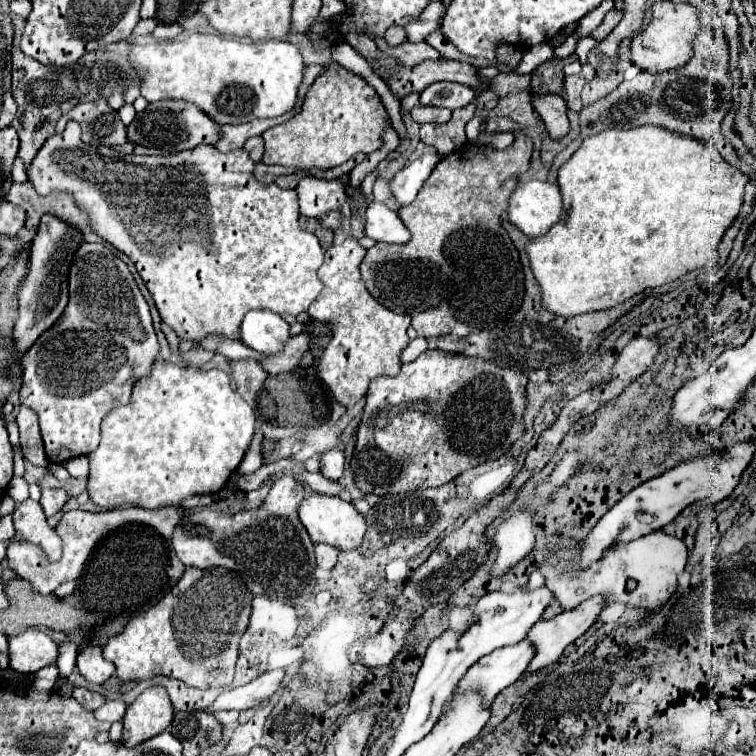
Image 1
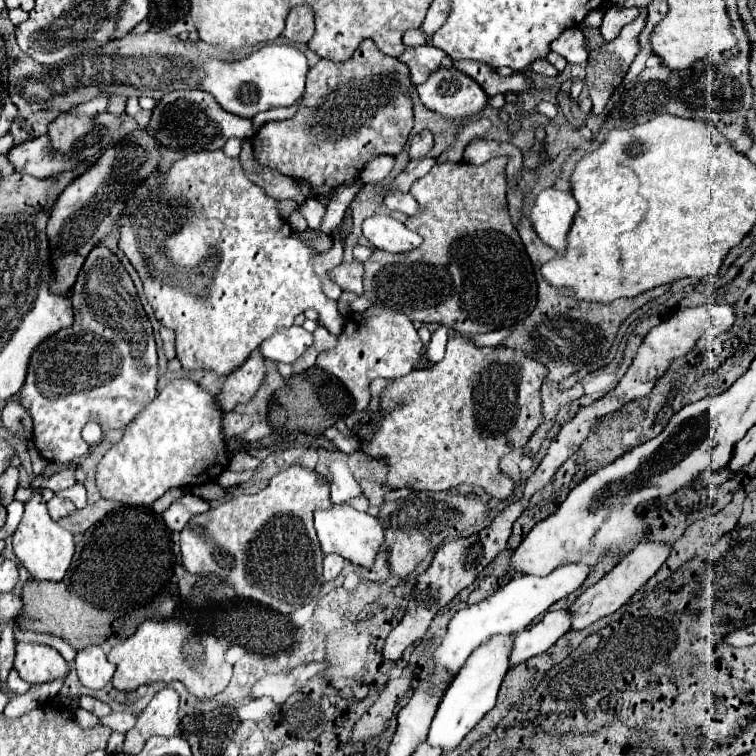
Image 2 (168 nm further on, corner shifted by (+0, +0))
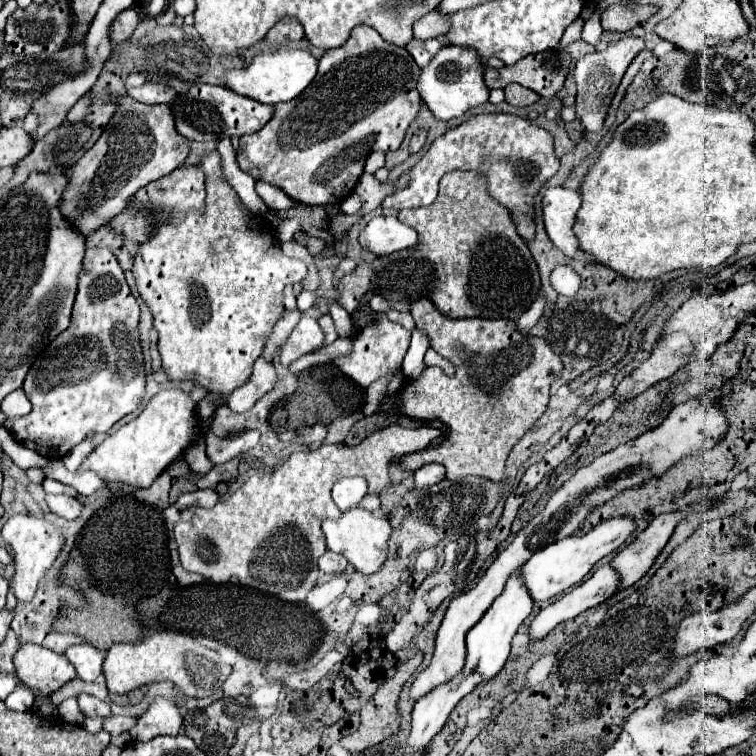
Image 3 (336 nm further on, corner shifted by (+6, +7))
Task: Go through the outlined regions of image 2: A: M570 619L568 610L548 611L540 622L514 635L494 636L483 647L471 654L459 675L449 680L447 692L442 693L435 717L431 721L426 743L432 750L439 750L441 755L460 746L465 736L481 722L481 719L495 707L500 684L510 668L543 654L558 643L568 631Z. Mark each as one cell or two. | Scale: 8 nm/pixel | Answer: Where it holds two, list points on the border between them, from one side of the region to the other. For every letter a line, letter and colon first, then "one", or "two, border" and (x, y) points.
A: two, border (514, 635), (511, 641), (510, 652), (507, 656), (507, 664), (510, 667)

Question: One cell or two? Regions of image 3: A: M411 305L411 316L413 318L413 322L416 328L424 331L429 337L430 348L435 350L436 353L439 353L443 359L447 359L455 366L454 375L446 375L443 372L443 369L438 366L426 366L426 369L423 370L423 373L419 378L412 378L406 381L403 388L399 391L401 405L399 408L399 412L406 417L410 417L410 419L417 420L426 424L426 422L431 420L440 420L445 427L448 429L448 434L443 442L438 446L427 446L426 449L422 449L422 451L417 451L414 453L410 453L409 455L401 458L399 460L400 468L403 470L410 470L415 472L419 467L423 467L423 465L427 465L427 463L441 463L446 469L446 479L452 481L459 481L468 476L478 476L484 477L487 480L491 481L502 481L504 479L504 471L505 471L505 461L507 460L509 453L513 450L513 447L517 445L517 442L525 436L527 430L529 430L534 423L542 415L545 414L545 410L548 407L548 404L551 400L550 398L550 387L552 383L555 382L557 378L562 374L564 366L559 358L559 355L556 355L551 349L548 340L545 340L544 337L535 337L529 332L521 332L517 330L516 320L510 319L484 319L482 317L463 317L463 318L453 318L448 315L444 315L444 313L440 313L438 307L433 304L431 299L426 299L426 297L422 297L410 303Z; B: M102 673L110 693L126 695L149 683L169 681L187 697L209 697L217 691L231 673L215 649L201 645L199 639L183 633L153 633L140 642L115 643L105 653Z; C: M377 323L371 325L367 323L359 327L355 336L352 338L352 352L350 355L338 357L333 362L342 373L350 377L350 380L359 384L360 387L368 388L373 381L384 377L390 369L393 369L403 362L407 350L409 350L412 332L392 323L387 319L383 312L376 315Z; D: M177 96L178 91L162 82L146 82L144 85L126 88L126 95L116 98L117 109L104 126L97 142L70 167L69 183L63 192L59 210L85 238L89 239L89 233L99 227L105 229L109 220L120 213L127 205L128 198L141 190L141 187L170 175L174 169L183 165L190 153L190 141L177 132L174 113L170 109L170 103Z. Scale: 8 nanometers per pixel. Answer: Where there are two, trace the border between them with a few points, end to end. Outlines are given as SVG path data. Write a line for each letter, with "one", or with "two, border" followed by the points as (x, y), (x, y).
A: one
B: one
C: one
D: two, border (126, 94), (145, 103), (169, 104)

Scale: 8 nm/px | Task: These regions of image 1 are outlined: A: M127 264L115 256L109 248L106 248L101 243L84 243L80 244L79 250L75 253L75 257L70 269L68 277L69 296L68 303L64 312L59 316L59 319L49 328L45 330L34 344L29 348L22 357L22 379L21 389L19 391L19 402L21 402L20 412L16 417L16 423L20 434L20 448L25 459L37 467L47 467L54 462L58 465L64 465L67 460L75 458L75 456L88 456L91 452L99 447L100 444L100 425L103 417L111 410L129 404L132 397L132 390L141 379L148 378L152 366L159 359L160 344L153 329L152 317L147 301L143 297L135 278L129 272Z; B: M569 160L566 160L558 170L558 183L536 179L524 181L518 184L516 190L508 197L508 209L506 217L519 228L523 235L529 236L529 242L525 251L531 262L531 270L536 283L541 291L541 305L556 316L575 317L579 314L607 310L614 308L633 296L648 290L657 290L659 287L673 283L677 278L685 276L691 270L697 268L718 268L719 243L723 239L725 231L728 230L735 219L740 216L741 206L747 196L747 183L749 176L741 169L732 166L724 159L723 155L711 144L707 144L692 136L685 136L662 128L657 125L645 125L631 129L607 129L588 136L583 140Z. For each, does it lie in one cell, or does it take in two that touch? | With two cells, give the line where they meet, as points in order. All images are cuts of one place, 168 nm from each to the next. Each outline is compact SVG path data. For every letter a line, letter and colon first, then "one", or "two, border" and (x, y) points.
A: two, border (21, 405), (28, 407), (34, 413), (38, 421), (46, 458), (50, 462)
B: two, border (558, 183), (562, 197), (563, 215), (544, 234), (530, 238)

